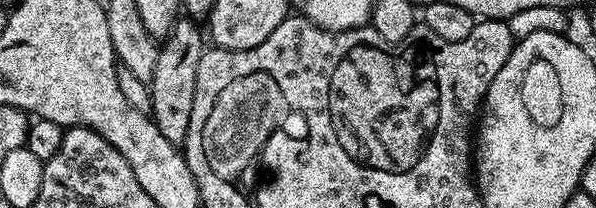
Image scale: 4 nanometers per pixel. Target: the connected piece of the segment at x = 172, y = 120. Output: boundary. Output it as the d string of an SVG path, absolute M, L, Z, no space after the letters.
M180 17L173 28L162 39L157 56L157 68L153 68L153 76L149 83L151 92L151 116L157 128L161 128L161 136L165 140L182 144L189 132L189 116L193 116L193 96L197 88L197 64L201 64L201 56L205 49L205 34L196 19Z

